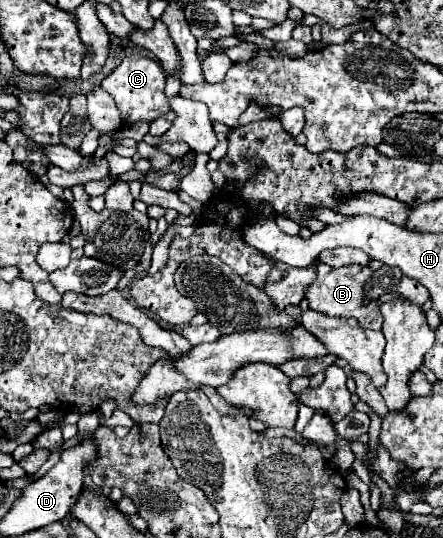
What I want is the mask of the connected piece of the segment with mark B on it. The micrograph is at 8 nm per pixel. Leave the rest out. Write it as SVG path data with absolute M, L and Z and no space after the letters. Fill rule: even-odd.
M318 264L318 280L308 288L306 300L310 302L310 308L316 312L322 312L326 316L344 316L344 318L356 318L364 328L380 330L382 328L382 314L378 298L366 302L364 286L372 280L374 270L368 266L342 266L332 268L326 264Z

